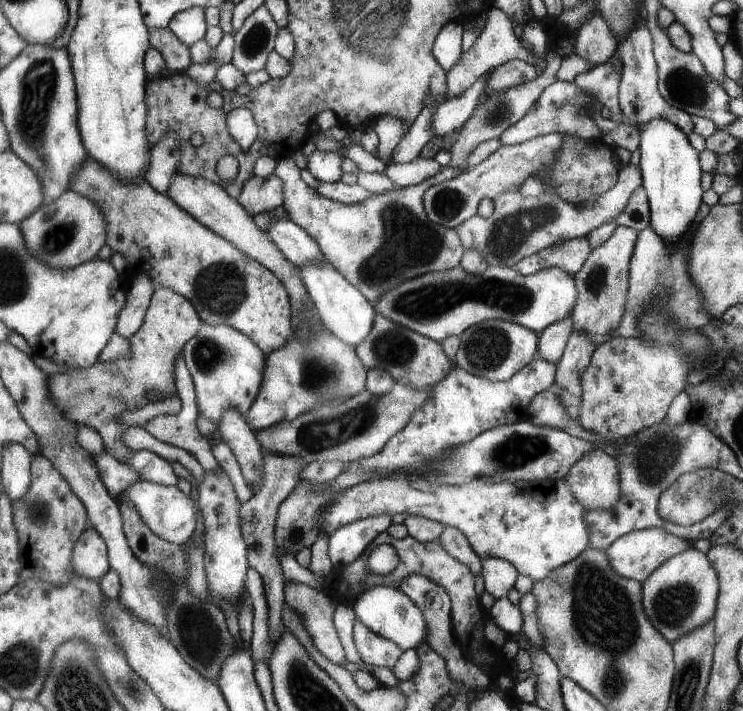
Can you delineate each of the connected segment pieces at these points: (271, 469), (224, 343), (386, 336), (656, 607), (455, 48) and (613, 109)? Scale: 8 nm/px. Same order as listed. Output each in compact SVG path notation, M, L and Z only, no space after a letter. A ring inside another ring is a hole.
M264 449L263 461L265 462L265 480L262 481L262 486L258 492L241 504L241 531L248 543L249 554L248 563L253 569L256 569L263 578L265 584L264 590L269 606L269 636L275 631L280 630L282 626L282 612L285 606L285 580L281 571L280 559L276 556L276 545L274 538L275 520L277 510L280 503L286 500L286 497L295 489L299 483L299 472L306 464L300 458L279 455Z
M205 323L184 346L182 354L193 378L199 416L219 425L226 409L245 414L252 408L265 383L268 355L248 335L228 325Z
M376 314L375 318L372 332L360 345L354 347L367 370L383 370L395 382L416 389L433 386L450 374L454 368L454 360L446 354L441 342L401 327L386 315Z
M694 548L669 558L641 585L643 606L649 621L671 643L708 624L716 616L720 578L707 554Z
M461 20L450 21L442 27L434 41L434 58L446 72L459 61L463 52L463 27L464 22Z
M610 61L596 65L592 70L579 74L574 84L591 95L600 105L607 106L615 124L623 122L623 112L619 105L619 93L622 69Z

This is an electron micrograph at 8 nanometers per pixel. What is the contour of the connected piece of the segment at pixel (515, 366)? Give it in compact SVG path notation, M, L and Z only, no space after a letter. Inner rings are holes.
M488 319L473 324L459 337L461 348L457 352L456 366L491 381L510 380L520 369L524 369L537 356L541 338L536 331L500 319Z

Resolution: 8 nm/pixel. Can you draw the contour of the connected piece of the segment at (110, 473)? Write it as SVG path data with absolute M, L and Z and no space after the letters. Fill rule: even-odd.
M110 452L94 455L101 475L108 485L109 490L118 499L132 483L141 480L138 471L131 469L124 461L110 454Z

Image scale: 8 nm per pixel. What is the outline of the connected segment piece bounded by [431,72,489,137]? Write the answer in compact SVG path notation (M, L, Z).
M489 72L476 80L459 97L444 100L440 103L431 118L431 133L434 137L444 137L457 128L461 128L473 115L478 106L478 99L485 92L485 86L489 84L488 75Z

